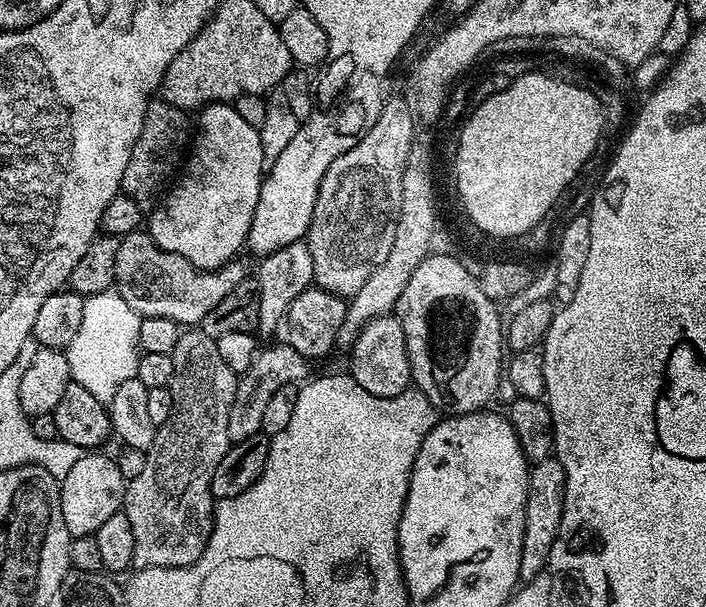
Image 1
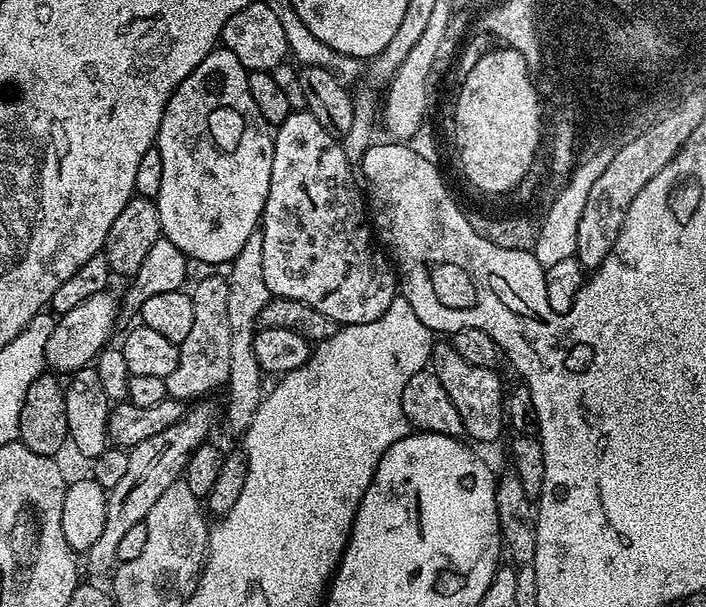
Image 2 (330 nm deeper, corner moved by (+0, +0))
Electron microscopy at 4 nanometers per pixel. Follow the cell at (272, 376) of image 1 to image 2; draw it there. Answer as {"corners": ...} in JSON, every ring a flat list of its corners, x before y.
{"corners":[[200,402,189,407,184,417,174,422,174,426,154,434,154,438,146,438,146,442,134,446,128,452,126,475,119,480,118,486,114,486,108,492,106,526,102,526,102,534,98,537,98,542,94,542,94,546,90,546,86,554,86,560,94,571,105,572,105,574,113,571,122,537,132,527,144,523,146,514,150,514,150,506,154,506,154,502,162,498,166,486,181,479,184,467,188,465,188,459,192,457,192,452,211,437,208,435,212,432,212,423,215,420,217,423,218,412,204,403,208,402]]}

